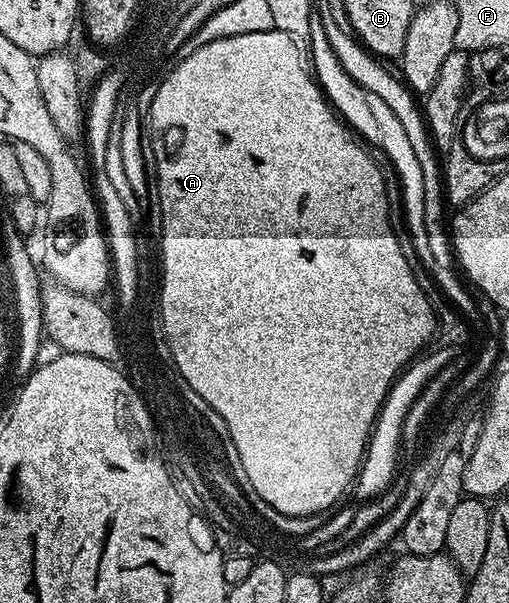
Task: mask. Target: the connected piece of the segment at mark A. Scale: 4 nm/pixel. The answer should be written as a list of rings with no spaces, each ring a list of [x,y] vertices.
[[[271,29],[271,30],[270,30],[270,31],[258,31],[258,32],[257,32],[257,33],[255,33],[255,34],[254,34],[254,35],[234,35],[234,36],[233,36],[233,37],[231,37],[231,38],[230,38],[230,39],[218,39],[218,40],[217,40],[217,41],[215,41],[215,42],[214,42],[214,43],[206,43],[206,44],[205,44],[205,45],[203,45],[203,47],[202,47],[202,48],[200,48],[200,49],[196,49],[196,50],[194,50],[194,52],[193,52],[193,53],[189,53],[189,54],[187,54],[187,56],[185,56],[185,57],[184,57],[184,58],[183,58],[183,59],[184,59],[184,60],[185,60],[185,61],[184,61],[184,62],[182,62],[182,63],[181,63],[181,65],[180,65],[180,66],[178,66],[178,67],[177,67],[177,69],[176,69],[176,70],[174,70],[174,71],[173,71],[173,73],[172,73],[172,74],[170,74],[170,75],[169,75],[169,77],[168,77],[168,75],[167,75],[167,76],[165,76],[165,77],[164,77],[164,78],[163,78],[163,81],[162,81],[162,83],[161,83],[161,86],[160,86],[160,87],[158,87],[158,91],[157,91],[157,93],[156,93],[156,94],[154,94],[154,95],[152,95],[152,96],[151,96],[151,97],[150,97],[150,104],[149,104],[149,105],[148,105],[148,120],[147,120],[147,123],[148,123],[148,127],[149,127],[149,130],[150,130],[150,132],[151,132],[151,134],[152,134],[152,146],[153,146],[153,147],[154,147],[154,159],[155,159],[155,160],[156,160],[156,170],[157,170],[157,171],[158,171],[158,195],[159,195],[159,196],[160,196],[160,206],[161,206],[161,207],[162,207],[162,223],[161,223],[161,224],[160,224],[160,228],[159,228],[159,230],[158,230],[158,236],[160,236],[160,257],[161,257],[161,259],[162,259],[162,260],[164,260],[164,282],[162,282],[162,283],[161,283],[161,285],[160,285],[160,312],[159,312],[159,311],[158,311],[158,318],[159,318],[159,319],[160,319],[160,321],[161,321],[161,323],[162,323],[162,325],[163,325],[163,330],[164,330],[164,337],[165,337],[165,339],[166,339],[166,341],[167,341],[167,342],[168,342],[168,347],[169,347],[169,351],[170,351],[170,352],[172,352],[172,355],[173,355],[173,363],[174,363],[174,364],[176,364],[176,365],[177,365],[177,369],[178,369],[178,371],[179,371],[179,372],[180,372],[180,373],[181,373],[181,375],[182,375],[182,379],[184,379],[184,380],[185,380],[185,381],[186,381],[186,383],[188,383],[188,384],[189,384],[189,385],[190,385],[190,387],[191,387],[191,388],[192,388],[192,389],[193,389],[193,390],[194,390],[194,391],[196,391],[196,392],[197,392],[197,393],[198,393],[198,395],[200,395],[200,396],[201,396],[201,397],[202,397],[202,399],[204,399],[204,400],[205,400],[205,401],[206,401],[206,403],[208,403],[208,404],[209,404],[209,405],[210,405],[210,407],[211,407],[211,408],[212,408],[212,409],[213,409],[213,410],[214,410],[214,411],[218,411],[218,415],[222,415],[222,423],[226,423],[226,427],[227,427],[227,428],[228,428],[228,430],[229,430],[229,431],[230,431],[230,439],[234,439],[234,447],[238,447],[238,459],[242,459],[242,467],[243,467],[243,468],[244,468],[244,470],[245,470],[245,471],[246,471],[246,479],[250,479],[250,487],[254,487],[254,491],[255,491],[255,493],[256,493],[256,494],[255,494],[255,496],[258,496],[258,497],[261,497],[261,498],[262,498],[262,499],[266,499],[266,503],[270,503],[270,507],[274,507],[274,508],[275,508],[275,509],[277,509],[277,510],[278,510],[278,511],[279,511],[279,513],[285,513],[285,515],[287,515],[287,517],[307,517],[307,518],[311,518],[311,517],[312,517],[312,516],[313,516],[313,514],[312,514],[312,513],[314,513],[314,515],[320,515],[320,514],[322,514],[322,506],[323,506],[323,505],[328,505],[328,501],[332,501],[332,497],[336,497],[336,493],[340,493],[340,489],[344,489],[344,481],[348,481],[348,477],[352,477],[352,469],[356,469],[356,457],[360,457],[360,444],[362,444],[362,439],[363,439],[363,437],[365,437],[365,436],[366,436],[366,431],[367,431],[367,429],[368,429],[368,420],[369,420],[369,419],[370,419],[370,411],[371,411],[371,410],[372,410],[372,409],[373,409],[373,407],[375,407],[375,406],[376,406],[376,400],[378,400],[378,394],[379,394],[379,393],[384,393],[384,384],[386,384],[386,382],[387,382],[387,381],[389,381],[389,380],[390,380],[390,378],[391,378],[391,377],[392,377],[392,372],[394,372],[394,367],[399,367],[399,366],[400,366],[400,361],[401,361],[401,359],[403,359],[403,357],[408,357],[408,353],[412,353],[412,349],[416,349],[416,345],[420,345],[420,341],[424,341],[424,337],[428,337],[428,329],[432,329],[432,317],[428,317],[428,300],[427,300],[427,299],[426,299],[426,295],[422,295],[422,287],[418,287],[418,283],[417,283],[417,282],[416,282],[416,280],[415,280],[415,279],[414,279],[414,275],[415,275],[415,274],[416,274],[416,272],[417,272],[417,270],[416,270],[416,269],[415,269],[415,268],[414,268],[414,265],[413,265],[413,262],[410,262],[410,261],[408,261],[408,260],[407,260],[407,259],[406,259],[406,255],[402,255],[402,247],[398,247],[398,239],[397,239],[397,238],[396,238],[396,237],[395,237],[395,236],[394,236],[394,235],[393,235],[393,234],[392,234],[392,228],[391,228],[391,227],[390,227],[390,223],[389,223],[389,222],[388,222],[388,204],[387,204],[387,203],[386,203],[386,187],[385,187],[385,186],[384,186],[384,180],[383,180],[383,179],[382,179],[382,175],[381,175],[381,174],[380,174],[380,167],[379,167],[379,164],[378,164],[378,161],[377,161],[377,158],[376,158],[376,157],[375,157],[375,156],[374,156],[374,157],[373,157],[373,158],[372,158],[372,157],[371,157],[371,155],[370,155],[370,154],[368,154],[368,153],[367,153],[367,151],[368,151],[368,152],[369,152],[369,150],[368,150],[368,149],[367,149],[367,148],[365,148],[365,146],[364,146],[364,145],[363,145],[363,144],[361,144],[361,142],[360,142],[360,141],[359,141],[359,140],[357,140],[357,138],[356,138],[356,137],[355,137],[355,136],[353,136],[353,134],[352,134],[352,133],[351,133],[351,132],[350,132],[350,129],[349,129],[349,126],[348,126],[348,125],[347,125],[347,124],[345,124],[345,122],[344,122],[344,121],[343,121],[343,120],[341,120],[341,118],[340,118],[340,117],[339,117],[339,116],[337,116],[337,114],[336,114],[336,113],[335,113],[335,112],[334,112],[334,110],[333,110],[333,108],[332,108],[332,106],[331,106],[331,104],[329,104],[329,102],[328,102],[328,101],[327,101],[327,100],[326,100],[326,98],[325,98],[325,96],[324,96],[324,94],[323,94],[323,92],[322,92],[322,90],[321,90],[321,88],[320,88],[320,86],[319,86],[319,85],[317,85],[317,84],[316,84],[316,82],[315,82],[315,80],[314,80],[314,77],[313,77],[313,74],[312,74],[312,73],[311,73],[311,72],[309,72],[309,70],[308,70],[308,69],[307,69],[307,68],[306,68],[306,61],[305,61],[305,58],[304,58],[304,61],[303,61],[303,59],[302,59],[302,58],[300,58],[300,49],[299,49],[299,48],[300,48],[300,49],[301,49],[301,46],[300,46],[300,45],[299,45],[299,44],[298,44],[298,42],[297,42],[297,40],[296,40],[296,38],[295,38],[295,37],[291,37],[291,36],[290,36],[290,35],[286,35],[286,34],[285,34],[285,33],[283,33],[283,32],[282,32],[282,31],[274,31],[274,30],[273,30],[273,29]]]

